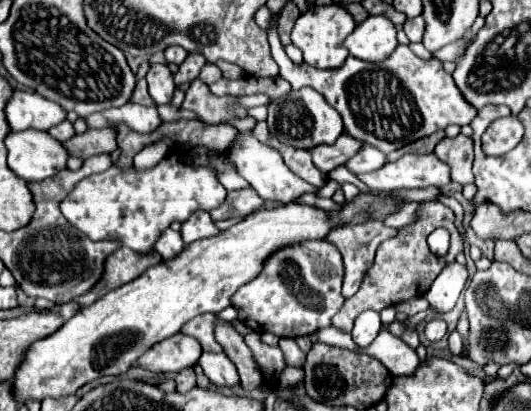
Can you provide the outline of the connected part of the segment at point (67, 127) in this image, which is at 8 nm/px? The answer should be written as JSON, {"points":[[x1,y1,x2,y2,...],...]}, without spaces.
{"points":[[63,120,59,126,53,126,51,130,47,130,53,138,57,138,59,142,65,142,65,140,69,140,73,134,75,134,75,130,73,130,73,124,69,122,69,120]]}

